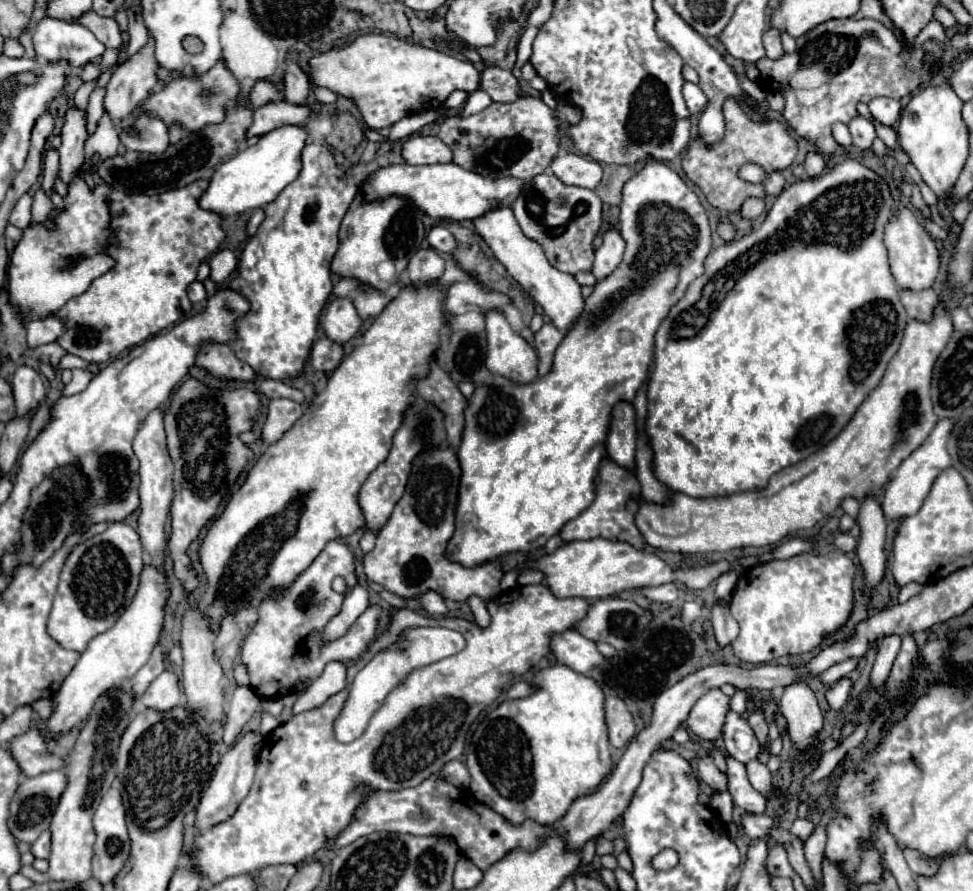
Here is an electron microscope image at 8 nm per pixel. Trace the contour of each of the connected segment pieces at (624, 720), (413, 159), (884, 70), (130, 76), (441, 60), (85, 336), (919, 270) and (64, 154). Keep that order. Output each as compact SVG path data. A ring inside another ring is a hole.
M608 698L604 704L608 738L614 748L624 748L634 736L634 718L620 698Z
M410 136L402 142L402 158L408 164L452 162L450 148L438 136Z
M834 18L834 20L814 26L810 32L800 36L798 38L800 50L796 50L794 54L790 54L790 56L784 54L778 60L772 60L772 58L758 60L756 62L756 68L758 68L756 82L766 92L776 92L776 82L778 82L780 94L786 96L786 110L782 112L786 122L796 130L798 136L812 142L816 152L820 152L824 156L832 156L840 148L840 144L834 140L832 124L836 124L836 122L848 124L852 118L856 118L858 102L870 102L876 96L904 98L904 96L920 90L924 84L928 84L932 80L932 74L934 74L932 70L928 70L922 64L924 54L940 56L944 52L944 42L946 42L944 28L936 20L932 20L918 34L912 50L908 50L898 30L894 30L892 26L884 26L882 22L878 22L874 18L842 18L842 20ZM806 44L826 44L824 46L826 54L828 52L832 52L832 56L840 54L840 70L830 76L826 98L814 106L800 104L788 84L790 74L794 74L800 68L800 54L804 54L804 48L810 48ZM912 68L916 70L916 74L910 72Z
M154 42L148 44L136 54L130 56L124 64L120 64L108 86L104 96L104 110L112 120L128 118L144 98L148 98L150 90L156 86L158 64L154 60Z
M380 32L362 34L354 42L334 46L324 54L314 56L308 66L310 88L322 86L338 96L354 100L362 112L362 120L372 130L388 128L404 116L436 110L454 90L470 94L480 82L480 72L474 64Z
M194 182L182 190L168 190L166 194L150 196L126 196L110 204L110 230L114 238L104 246L104 252L116 262L100 278L92 280L90 288L72 300L68 300L60 310L50 316L64 322L64 332L56 340L68 354L80 356L88 362L110 362L124 350L138 346L158 334L160 330L180 322L190 312L192 304L186 296L186 288L196 280L200 262L212 254L218 244L224 240L222 220L216 214L210 214L198 206L198 198L206 190L208 182Z
M900 208L894 214L894 220L886 224L884 244L888 248L890 268L892 268L892 276L896 280L896 286L922 290L922 288L930 288L934 284L934 280L938 276L938 270L940 270L938 248L936 248L934 238L924 230L924 226L920 226L914 210Z
M70 108L66 112L66 124L62 128L62 146L58 148L58 154L60 154L58 178L64 184L72 184L76 180L74 176L84 160L84 142L88 138L84 118L86 118L86 112L82 110Z

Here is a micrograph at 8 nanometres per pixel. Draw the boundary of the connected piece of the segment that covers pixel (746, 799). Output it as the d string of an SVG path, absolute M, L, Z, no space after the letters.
M726 756L728 764L728 790L736 806L744 808L750 814L760 814L766 810L766 798L756 792L748 780L746 766L732 756Z

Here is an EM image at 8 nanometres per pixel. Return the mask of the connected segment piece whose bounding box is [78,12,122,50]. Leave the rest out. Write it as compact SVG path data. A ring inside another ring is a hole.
M94 12L84 14L82 18L78 18L78 22L86 28L90 28L94 32L94 36L112 50L118 50L122 46L122 32L118 28L118 22L114 18L102 18Z

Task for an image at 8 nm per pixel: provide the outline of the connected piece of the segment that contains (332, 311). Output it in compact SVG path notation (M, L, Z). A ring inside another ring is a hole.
M338 298L334 300L322 320L322 328L326 338L330 338L336 344L346 344L354 338L354 334L360 330L360 318L356 314L356 308L350 298Z

